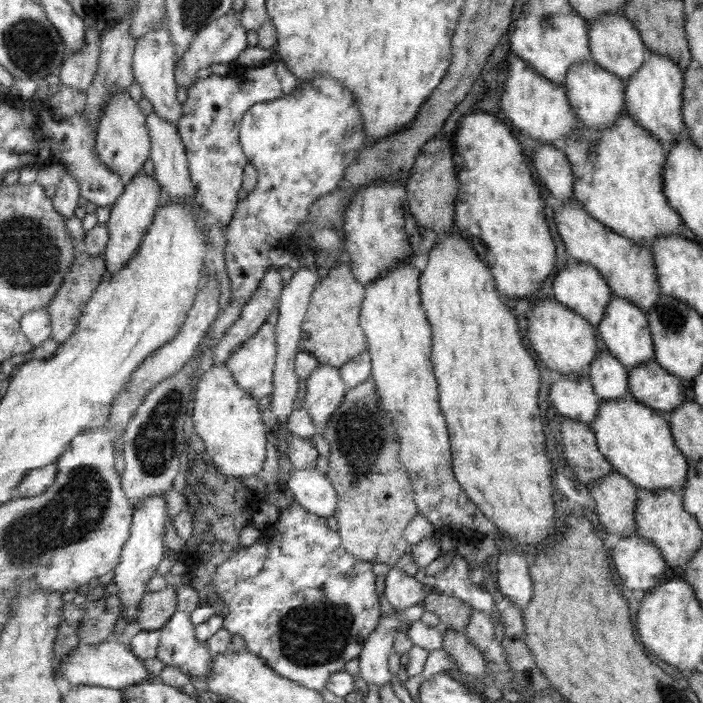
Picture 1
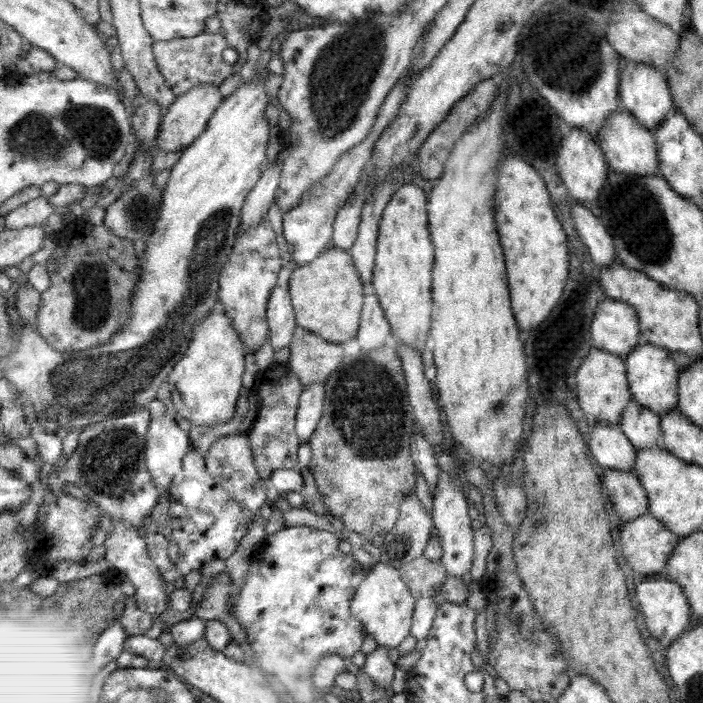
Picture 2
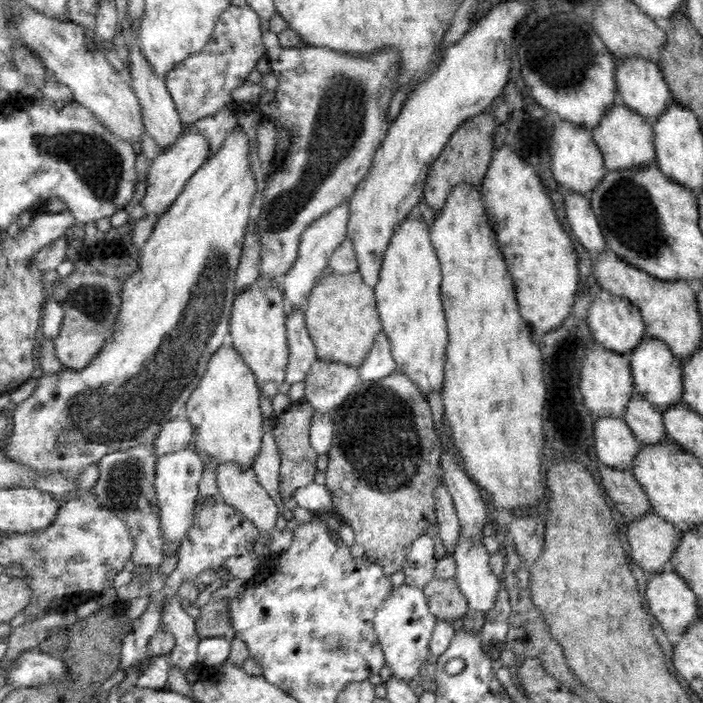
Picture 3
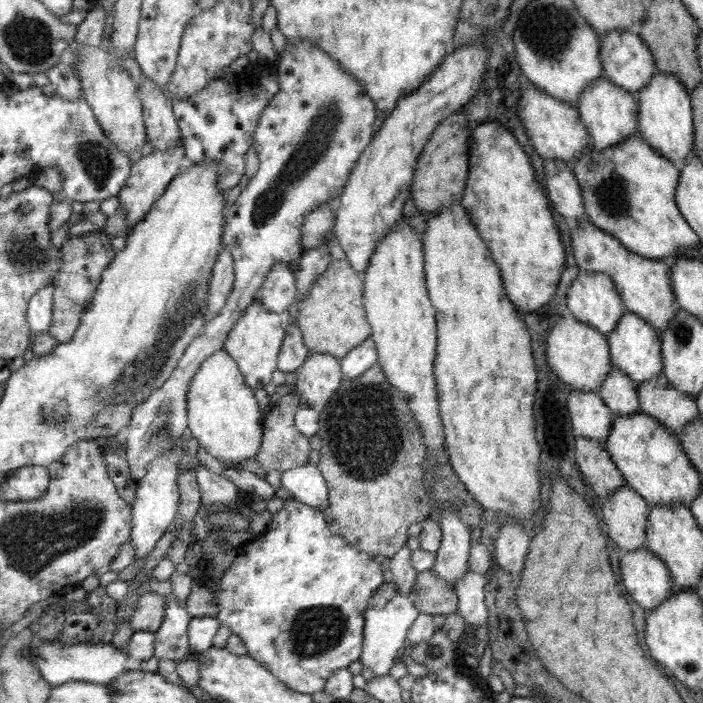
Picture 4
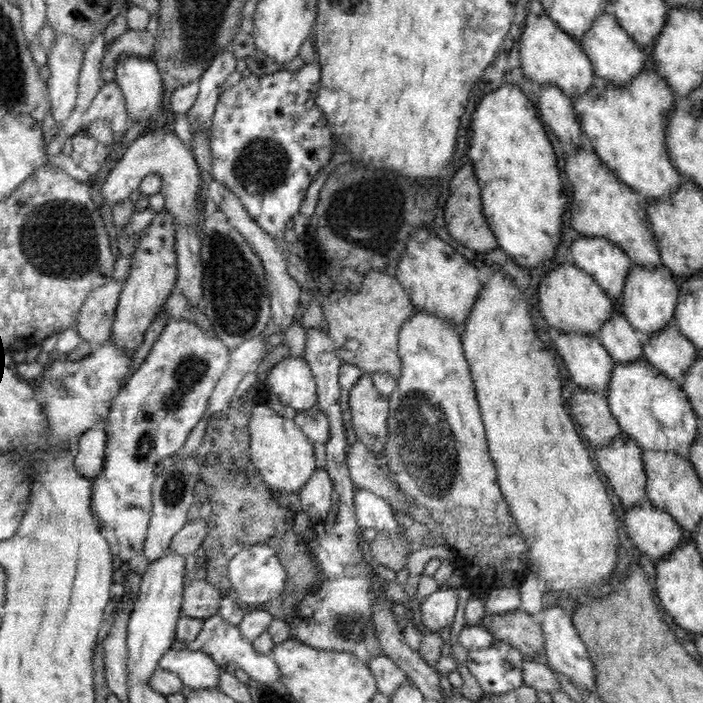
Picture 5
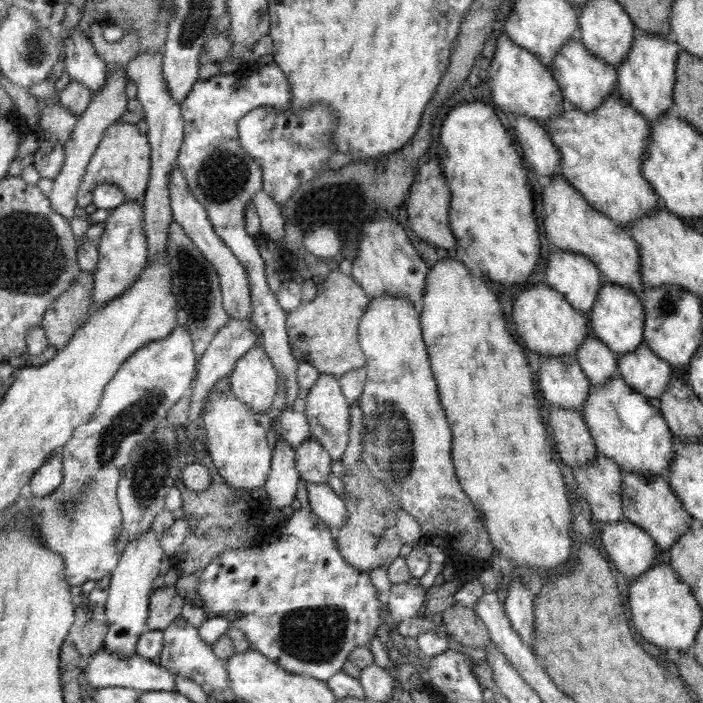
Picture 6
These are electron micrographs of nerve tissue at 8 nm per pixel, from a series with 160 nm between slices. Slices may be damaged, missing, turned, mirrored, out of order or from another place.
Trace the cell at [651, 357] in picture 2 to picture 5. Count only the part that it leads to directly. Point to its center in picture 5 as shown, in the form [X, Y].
[649, 296]

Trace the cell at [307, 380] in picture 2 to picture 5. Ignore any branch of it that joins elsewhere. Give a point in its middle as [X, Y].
[371, 411]

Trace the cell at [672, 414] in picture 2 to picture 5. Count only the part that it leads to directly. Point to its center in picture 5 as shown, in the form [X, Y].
[669, 352]

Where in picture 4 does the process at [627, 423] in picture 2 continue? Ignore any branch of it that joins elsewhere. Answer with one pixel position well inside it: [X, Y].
[619, 392]

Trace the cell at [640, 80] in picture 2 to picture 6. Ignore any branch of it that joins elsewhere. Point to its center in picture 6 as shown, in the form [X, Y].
[605, 30]

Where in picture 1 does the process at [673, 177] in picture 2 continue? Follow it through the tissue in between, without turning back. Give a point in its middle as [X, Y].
[655, 97]

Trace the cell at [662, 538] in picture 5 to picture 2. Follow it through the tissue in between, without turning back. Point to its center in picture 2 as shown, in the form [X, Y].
[666, 612]

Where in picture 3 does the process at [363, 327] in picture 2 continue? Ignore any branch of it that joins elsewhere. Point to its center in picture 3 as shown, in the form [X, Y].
[381, 364]

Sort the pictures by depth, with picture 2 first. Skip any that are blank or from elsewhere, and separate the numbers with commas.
2, 3, 4, 1, 6, 5

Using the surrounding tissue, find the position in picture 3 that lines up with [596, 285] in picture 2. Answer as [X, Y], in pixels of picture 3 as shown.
[606, 296]

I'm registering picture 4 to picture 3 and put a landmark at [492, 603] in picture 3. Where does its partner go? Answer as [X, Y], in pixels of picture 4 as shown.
[475, 590]

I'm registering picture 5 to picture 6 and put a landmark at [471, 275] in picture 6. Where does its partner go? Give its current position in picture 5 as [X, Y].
[510, 268]

